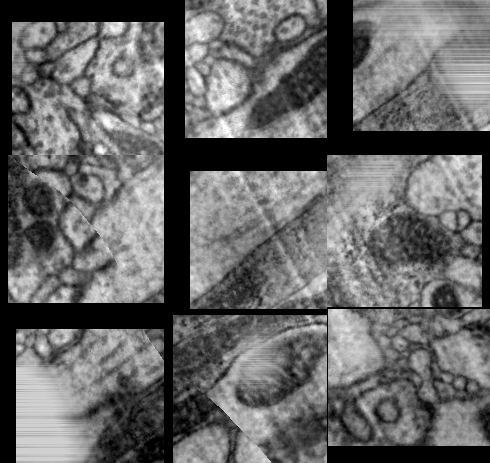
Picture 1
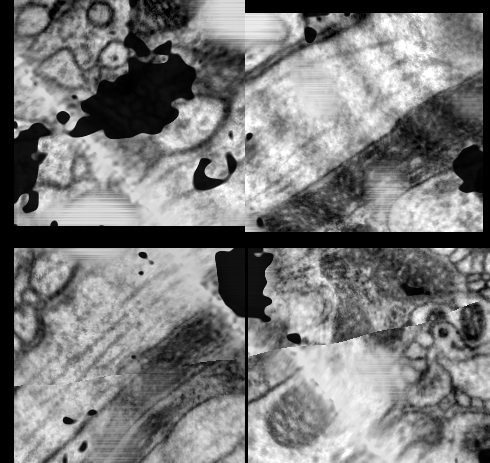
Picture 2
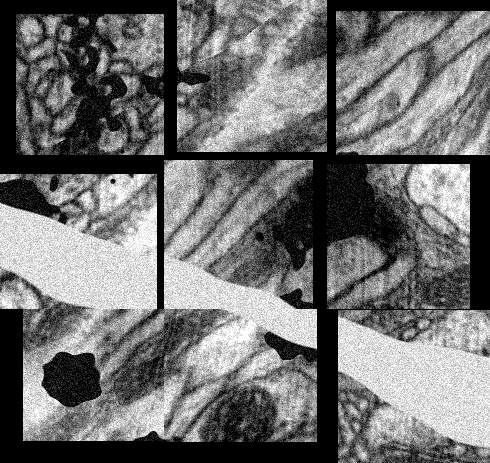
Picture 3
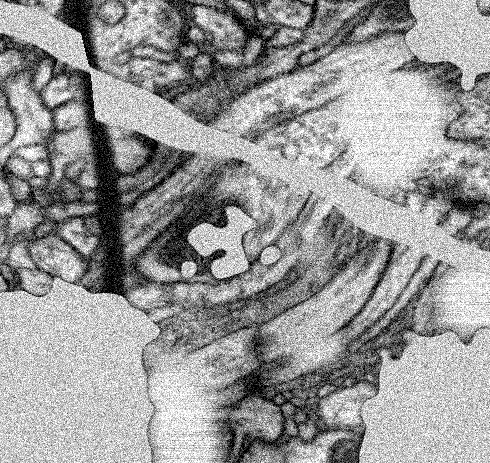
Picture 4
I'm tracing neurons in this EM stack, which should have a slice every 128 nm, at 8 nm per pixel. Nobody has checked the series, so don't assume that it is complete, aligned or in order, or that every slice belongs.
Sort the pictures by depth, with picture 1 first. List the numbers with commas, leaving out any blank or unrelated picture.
1, 2, 3, 4

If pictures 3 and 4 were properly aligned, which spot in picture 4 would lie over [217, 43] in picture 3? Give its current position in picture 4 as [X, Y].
[197, 45]

